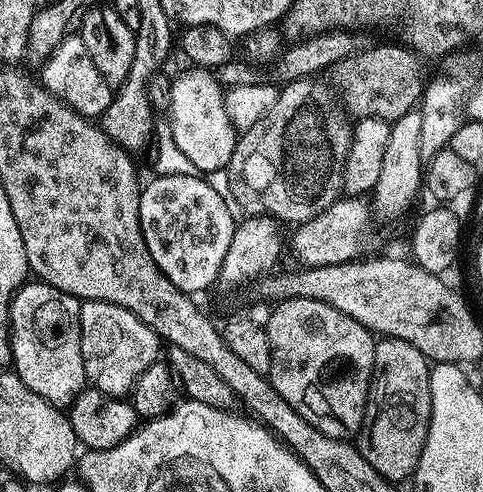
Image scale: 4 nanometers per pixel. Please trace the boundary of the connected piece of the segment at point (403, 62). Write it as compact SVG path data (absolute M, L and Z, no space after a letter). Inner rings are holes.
M405 45L362 48L332 67L332 80L339 88L344 108L354 118L378 117L392 123L407 115L407 111L418 108L427 84L427 72L421 62L422 54Z

